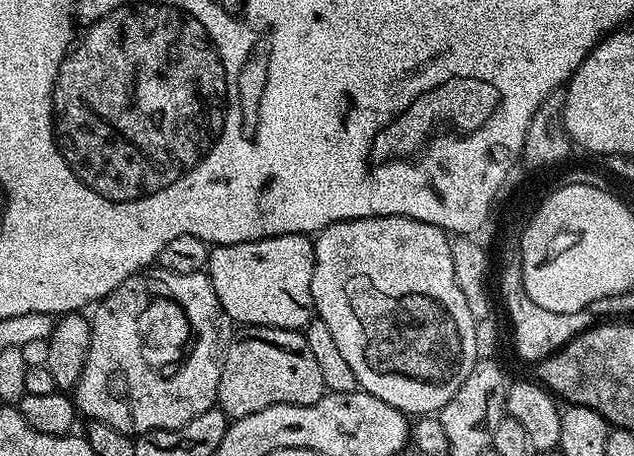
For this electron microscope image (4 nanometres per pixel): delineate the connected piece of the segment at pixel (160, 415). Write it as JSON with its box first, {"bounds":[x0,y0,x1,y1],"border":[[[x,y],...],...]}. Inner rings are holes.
{"bounds":[73,266,233,438],"border":[[[155,266],[150,270],[144,270],[137,274],[133,274],[129,278],[125,278],[125,282],[121,282],[121,286],[117,286],[117,290],[113,290],[105,299],[94,305],[89,319],[91,321],[89,358],[85,358],[85,370],[81,370],[81,378],[75,384],[73,389],[73,399],[75,401],[76,409],[78,409],[82,415],[84,412],[84,414],[87,415],[86,419],[88,421],[96,420],[97,422],[105,422],[109,426],[113,426],[113,430],[121,430],[125,435],[134,438],[139,436],[142,432],[148,432],[153,428],[180,428],[185,422],[197,418],[197,414],[205,414],[205,410],[216,407],[219,399],[219,383],[221,382],[223,359],[225,358],[227,347],[229,346],[229,342],[233,335],[233,322],[225,314],[225,310],[221,306],[221,302],[213,290],[211,279],[207,277],[206,271],[201,271],[197,274],[173,274],[172,272],[164,272],[162,268]],[[191,346],[193,346],[193,350],[195,350],[193,354],[195,354],[197,358],[193,358],[193,362],[187,364],[187,370],[181,372],[181,376],[177,376],[177,378],[181,378],[181,380],[189,380],[189,378],[191,378],[191,372],[197,368],[197,374],[195,374],[195,376],[197,376],[197,382],[195,382],[195,384],[175,384],[175,386],[177,386],[177,388],[173,388],[175,394],[171,394],[171,396],[163,396],[163,400],[159,400],[159,402],[151,400],[151,396],[145,398],[145,392],[141,394],[141,372],[145,372],[145,370],[151,368],[151,362],[153,362],[151,352],[157,352],[157,350],[163,348],[163,352],[167,352],[167,354],[171,352],[173,358],[175,358],[175,350],[181,350],[181,348],[191,350]]]}

